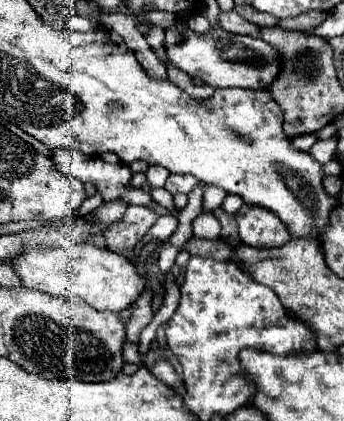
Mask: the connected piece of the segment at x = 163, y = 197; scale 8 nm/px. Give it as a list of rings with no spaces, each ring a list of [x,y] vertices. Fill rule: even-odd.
[[[152,189],[152,199],[156,199],[164,209],[168,209],[170,213],[178,213],[178,209],[176,209],[176,205],[174,205],[174,199],[172,199],[172,195],[166,191],[166,189]]]

